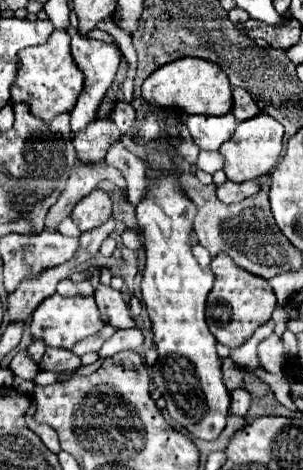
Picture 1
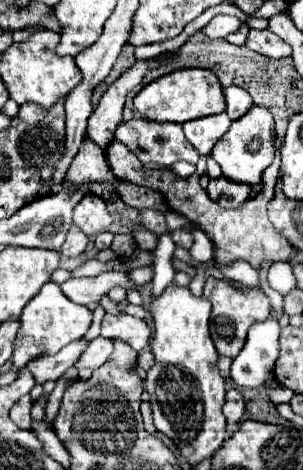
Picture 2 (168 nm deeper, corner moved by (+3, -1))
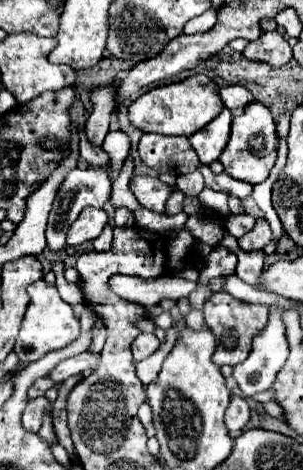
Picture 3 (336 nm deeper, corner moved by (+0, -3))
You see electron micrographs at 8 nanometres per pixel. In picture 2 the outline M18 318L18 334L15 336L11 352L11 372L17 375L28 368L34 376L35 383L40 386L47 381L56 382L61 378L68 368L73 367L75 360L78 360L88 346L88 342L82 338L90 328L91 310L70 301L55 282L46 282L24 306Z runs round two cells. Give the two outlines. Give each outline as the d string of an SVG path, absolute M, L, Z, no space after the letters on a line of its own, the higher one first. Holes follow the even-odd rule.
M48 281L28 301L18 318L18 334L15 336L11 352L11 372L15 375L25 370L31 359L42 355L55 355L55 352L61 351L69 343L81 340L90 328L92 313L86 306L70 301L57 283Z
M81 339L64 346L61 351L55 352L55 355L42 355L31 359L27 368L34 376L35 383L43 386L47 381L56 382L68 368L73 367L86 346L88 342Z

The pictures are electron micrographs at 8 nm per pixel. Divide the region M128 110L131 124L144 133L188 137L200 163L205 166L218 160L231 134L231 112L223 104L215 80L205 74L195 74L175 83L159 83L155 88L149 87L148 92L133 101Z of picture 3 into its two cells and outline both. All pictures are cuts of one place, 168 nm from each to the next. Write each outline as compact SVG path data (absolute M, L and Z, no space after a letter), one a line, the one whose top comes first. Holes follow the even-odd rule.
M195 74L183 81L175 83L167 81L159 83L155 88L149 87L148 92L130 104L128 115L131 124L144 133L189 138L213 121L222 109L226 107L221 100L215 80L206 77L205 74Z
M222 109L222 112L208 125L205 125L205 128L189 136L188 139L197 152L201 164L208 166L218 160L228 143L231 124L231 112L229 109Z

